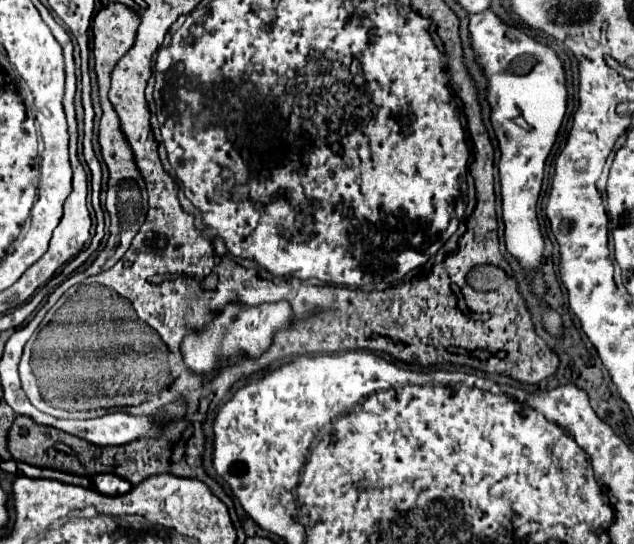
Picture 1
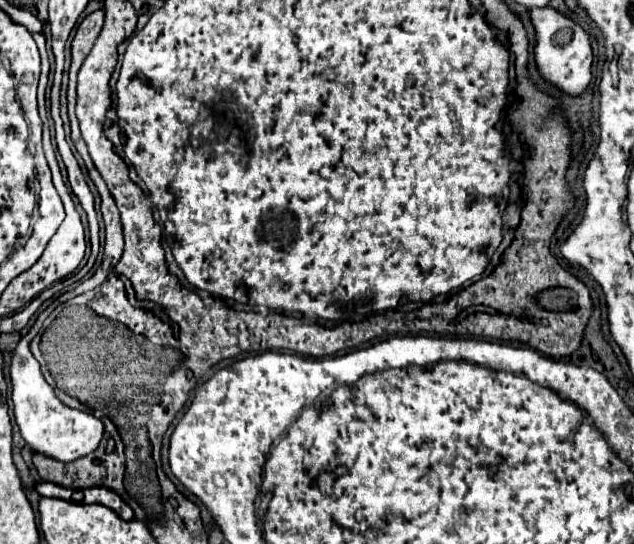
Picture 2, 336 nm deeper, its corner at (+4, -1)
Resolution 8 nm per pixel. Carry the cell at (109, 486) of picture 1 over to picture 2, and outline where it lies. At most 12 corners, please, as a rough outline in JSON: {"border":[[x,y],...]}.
{"border":[[86,488],[84,502],[96,502],[132,520],[132,508],[112,490]]}

